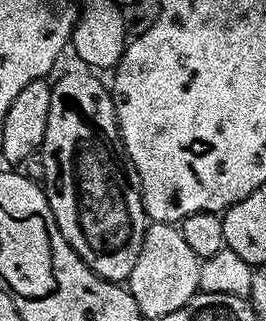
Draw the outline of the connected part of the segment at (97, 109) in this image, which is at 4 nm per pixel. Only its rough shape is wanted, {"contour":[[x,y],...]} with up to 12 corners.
{"contour":[[53,84],[41,149],[61,234],[130,281],[149,221],[112,89]]}

